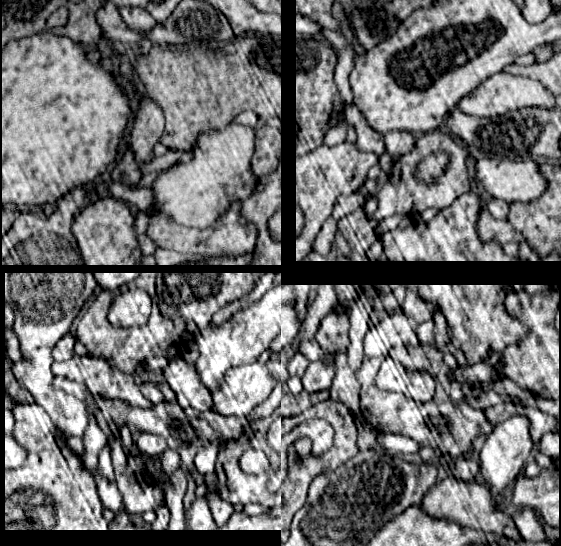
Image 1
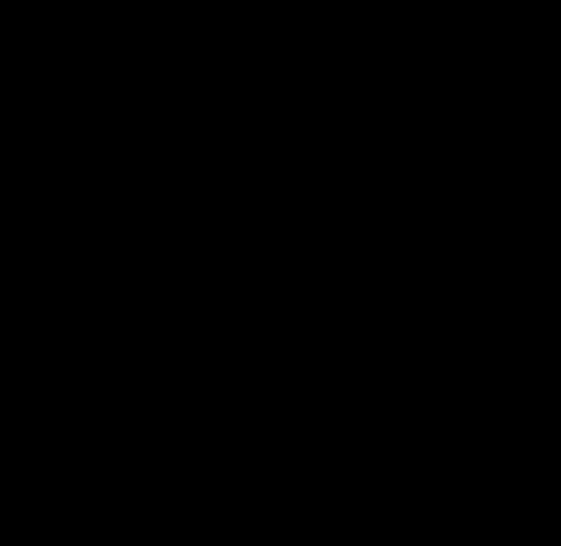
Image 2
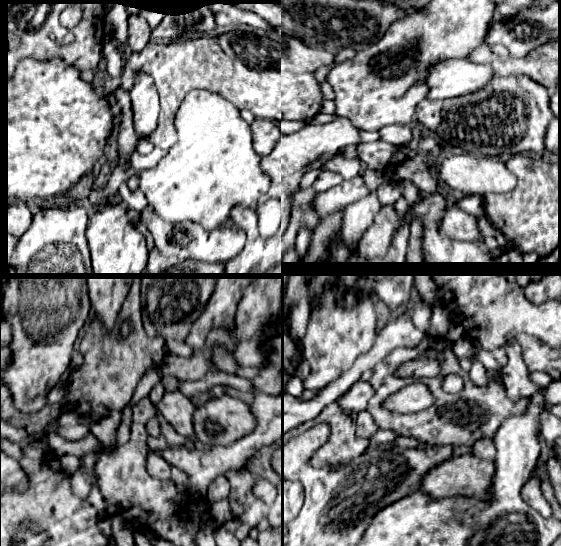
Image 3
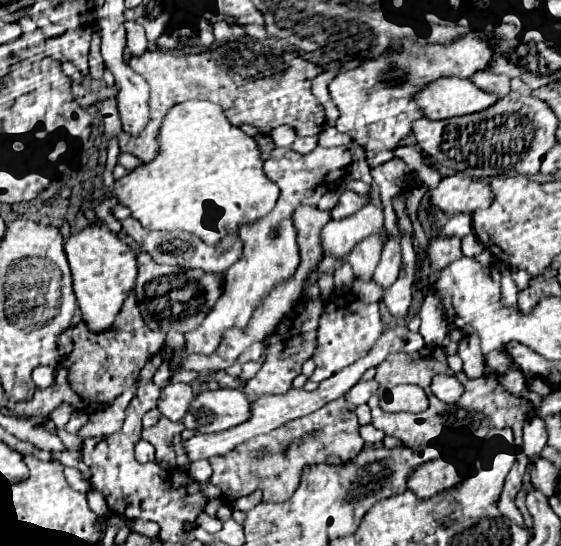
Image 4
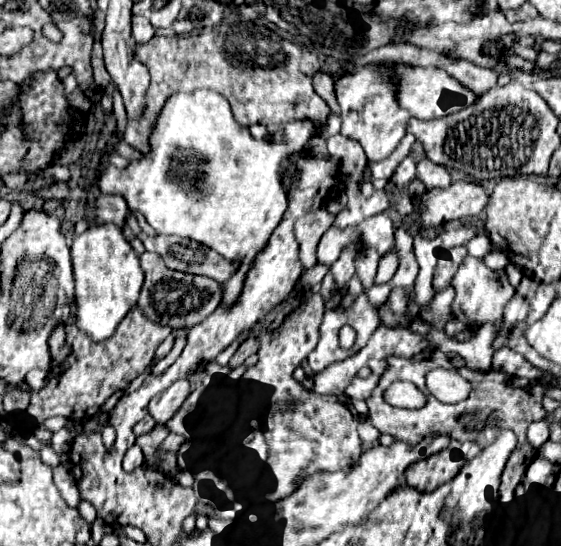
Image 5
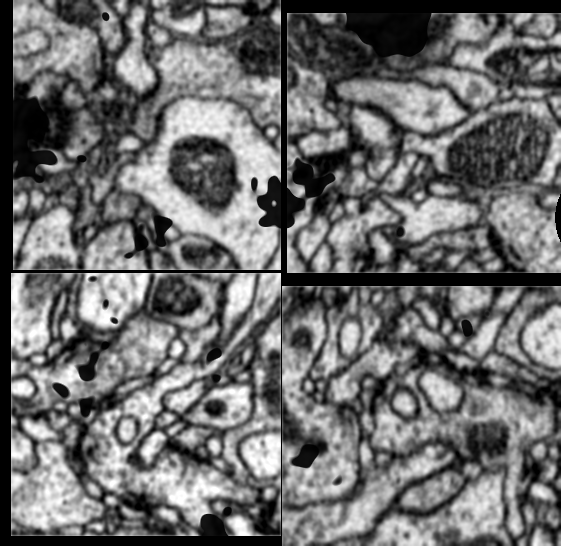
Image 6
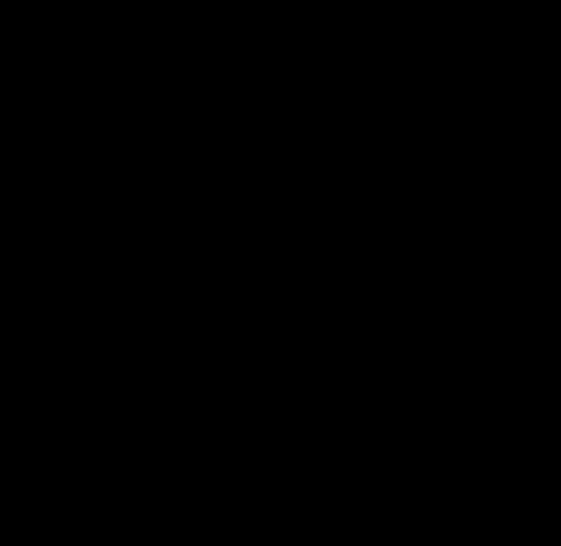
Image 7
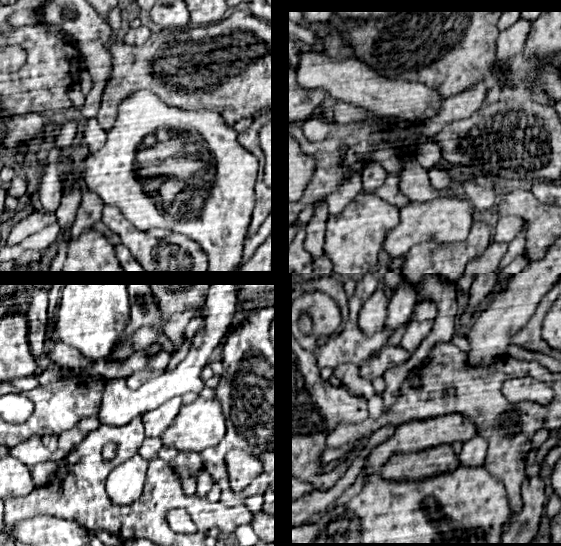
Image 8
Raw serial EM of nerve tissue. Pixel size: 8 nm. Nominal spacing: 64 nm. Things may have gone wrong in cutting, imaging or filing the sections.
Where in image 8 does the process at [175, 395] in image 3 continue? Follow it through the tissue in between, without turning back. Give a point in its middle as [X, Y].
[156, 421]

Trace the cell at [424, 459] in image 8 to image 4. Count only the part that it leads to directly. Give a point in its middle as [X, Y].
[445, 474]

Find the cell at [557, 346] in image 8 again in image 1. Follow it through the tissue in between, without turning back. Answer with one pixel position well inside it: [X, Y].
[478, 320]

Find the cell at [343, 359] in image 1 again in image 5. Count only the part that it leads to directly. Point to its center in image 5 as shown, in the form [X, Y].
[360, 389]

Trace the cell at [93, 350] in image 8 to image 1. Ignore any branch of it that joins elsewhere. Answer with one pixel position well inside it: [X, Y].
[104, 231]

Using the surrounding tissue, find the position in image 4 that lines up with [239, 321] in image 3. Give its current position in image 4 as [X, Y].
[255, 321]

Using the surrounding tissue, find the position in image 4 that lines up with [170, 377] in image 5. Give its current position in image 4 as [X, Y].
[170, 378]

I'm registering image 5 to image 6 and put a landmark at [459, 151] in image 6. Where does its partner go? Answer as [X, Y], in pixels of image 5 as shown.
[454, 137]

